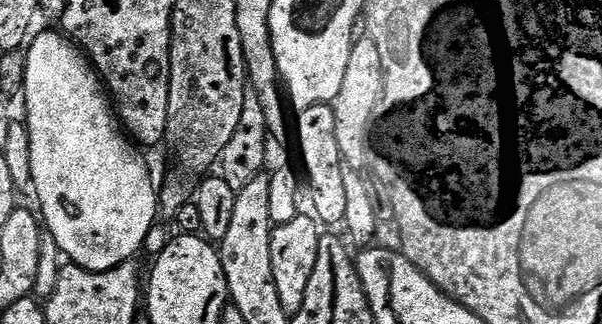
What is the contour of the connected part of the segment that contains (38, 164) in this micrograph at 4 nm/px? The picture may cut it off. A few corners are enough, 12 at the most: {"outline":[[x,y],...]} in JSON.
{"outline":[[25,52],[32,186],[91,272],[171,233],[88,56]]}

